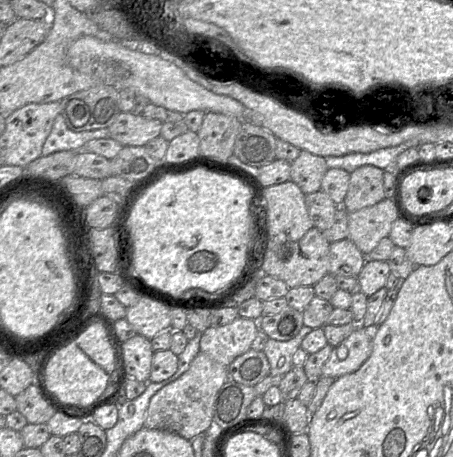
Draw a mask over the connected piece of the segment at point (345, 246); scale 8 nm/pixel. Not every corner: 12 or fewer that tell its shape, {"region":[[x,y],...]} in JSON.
{"region":[[348,238],[330,243],[329,273],[357,277],[366,256]]}

